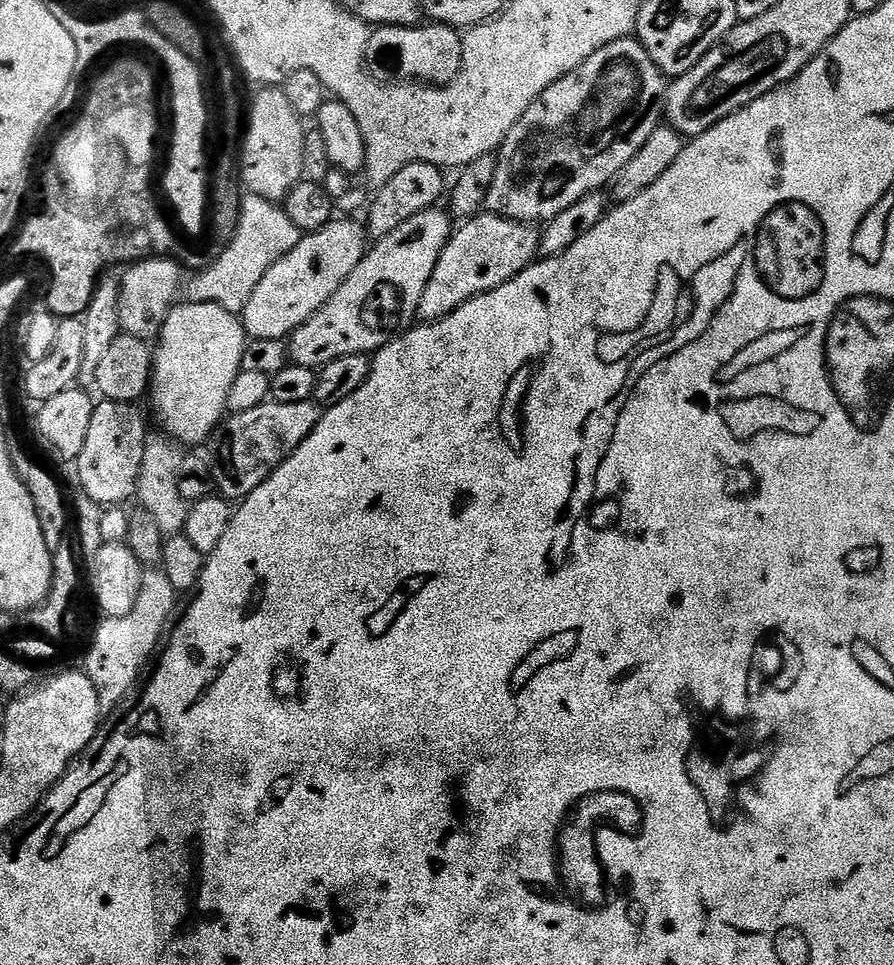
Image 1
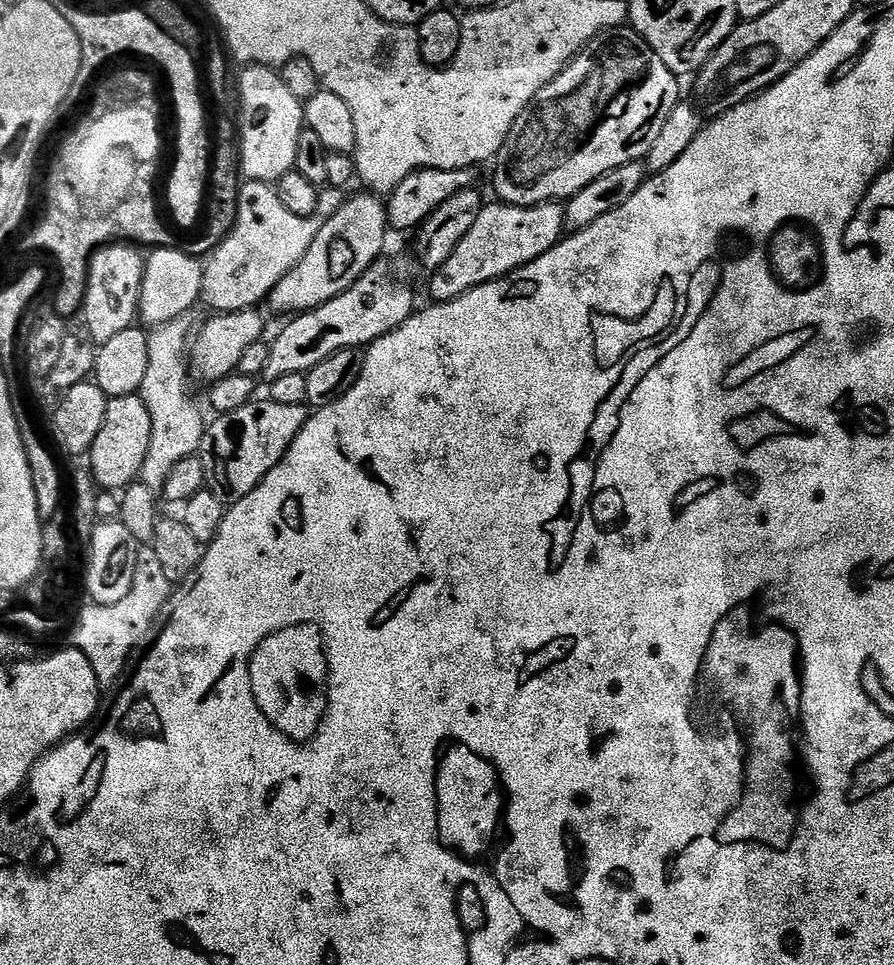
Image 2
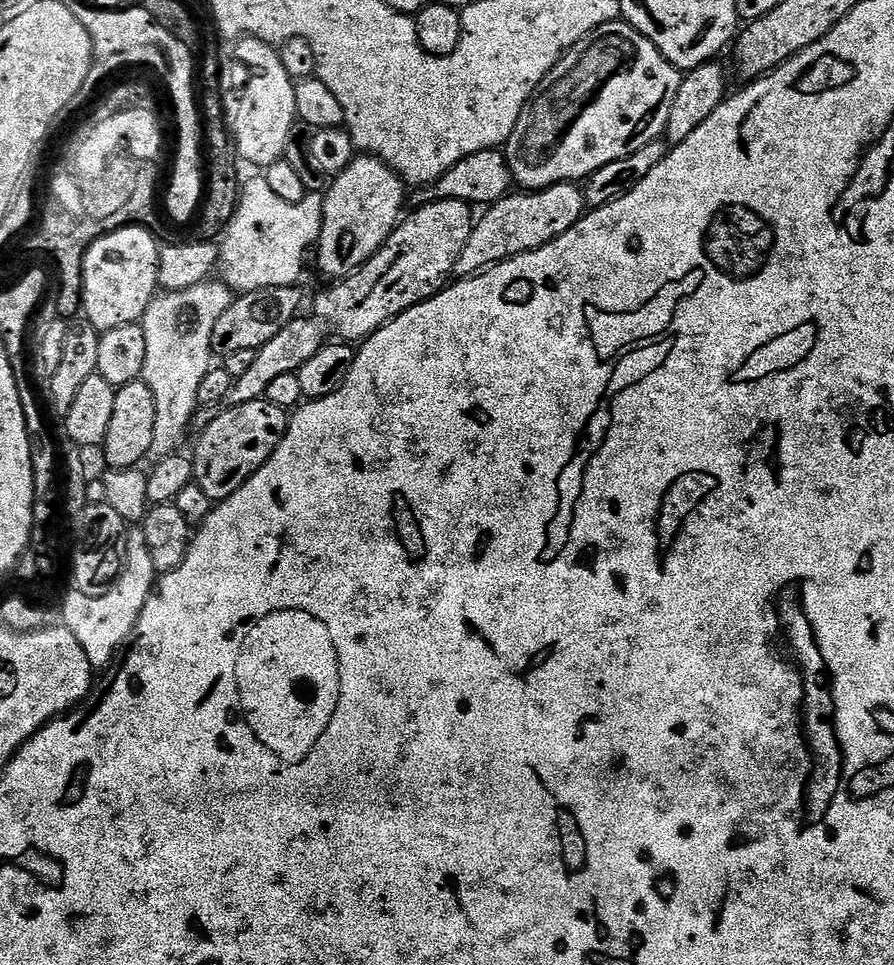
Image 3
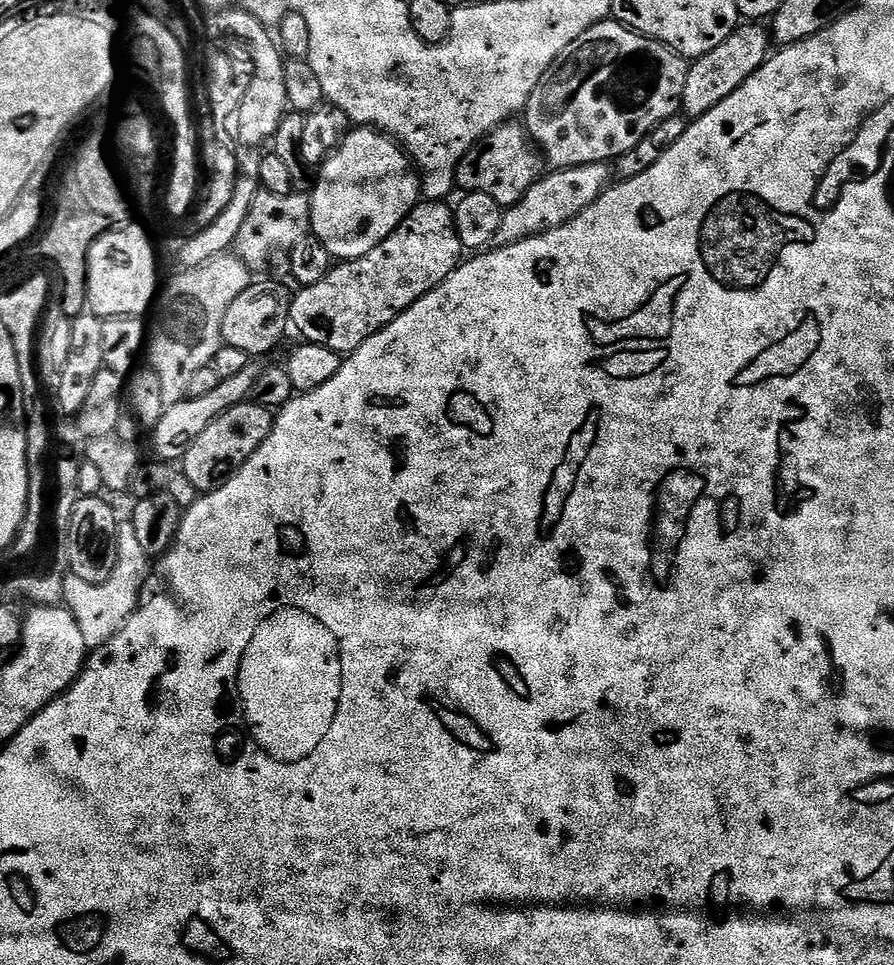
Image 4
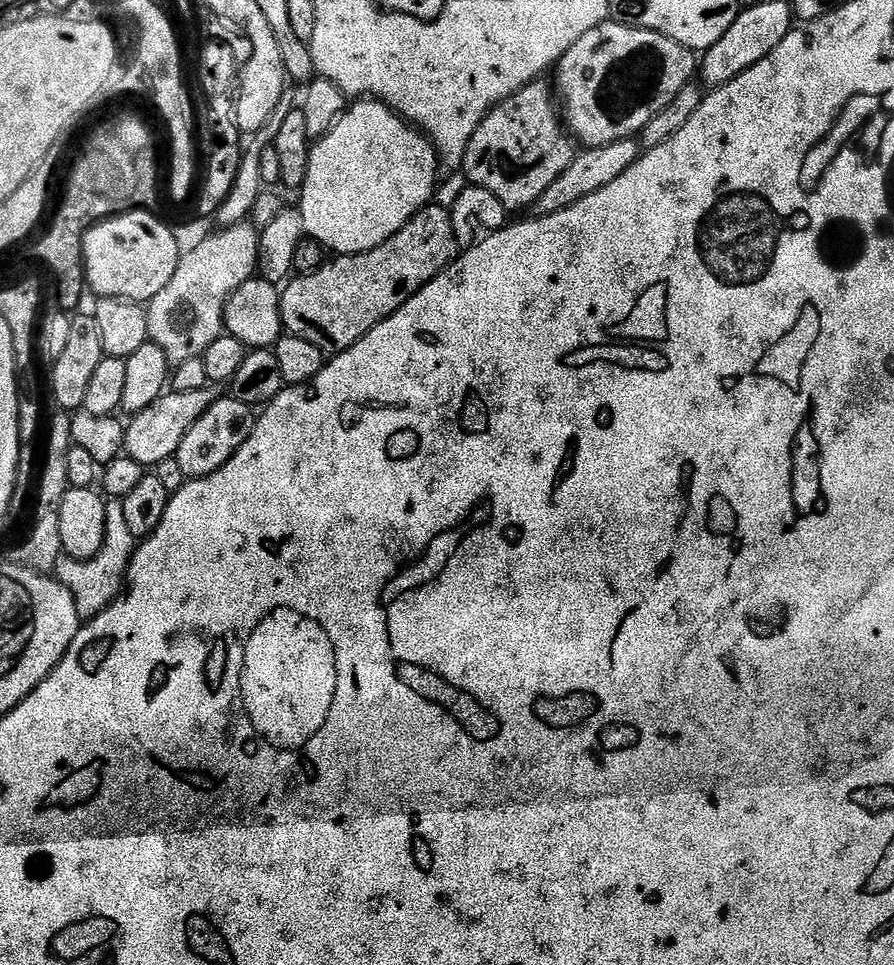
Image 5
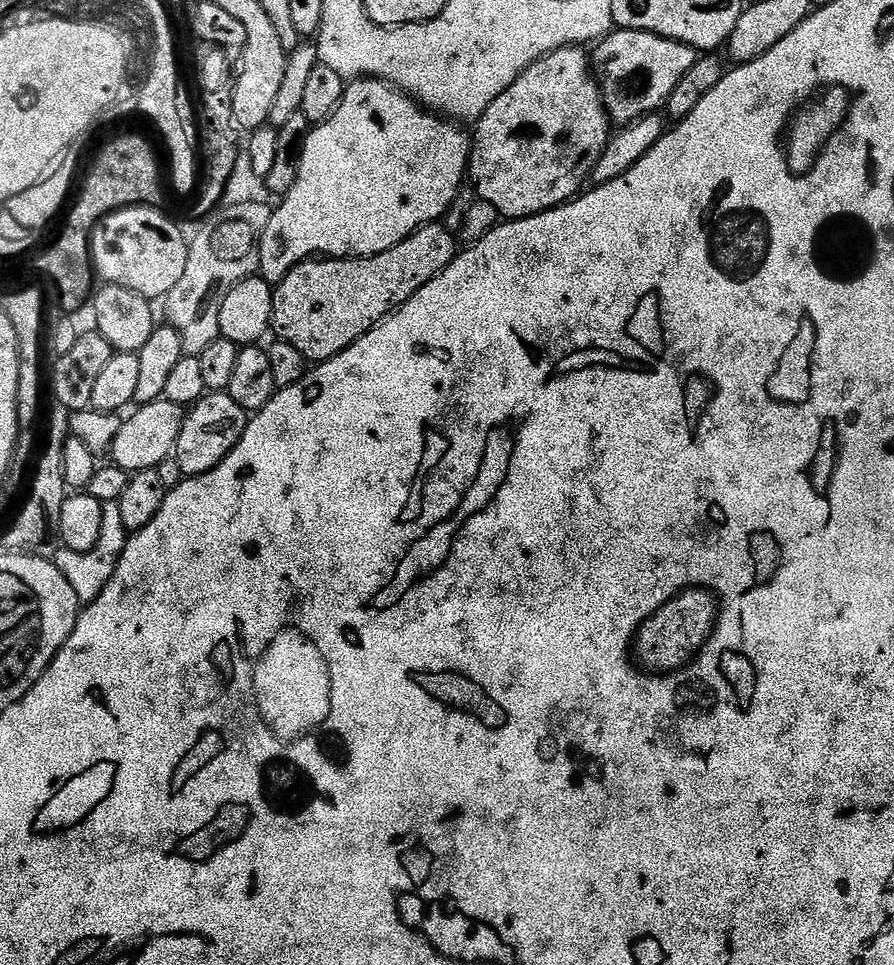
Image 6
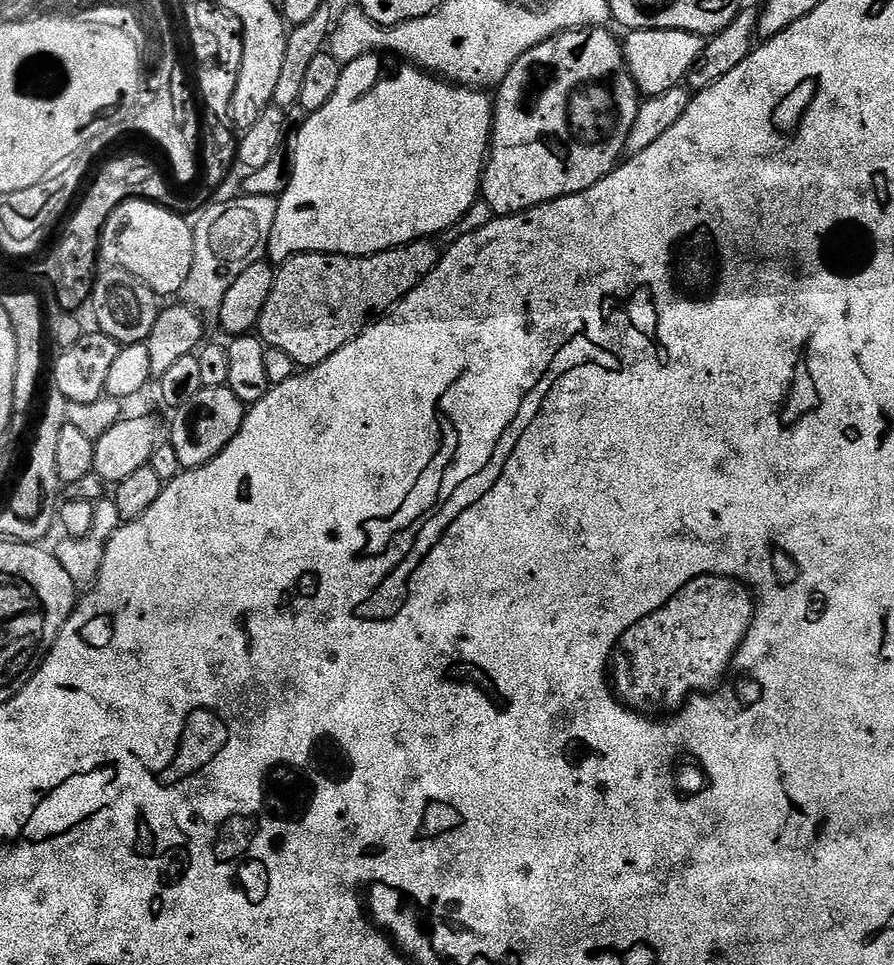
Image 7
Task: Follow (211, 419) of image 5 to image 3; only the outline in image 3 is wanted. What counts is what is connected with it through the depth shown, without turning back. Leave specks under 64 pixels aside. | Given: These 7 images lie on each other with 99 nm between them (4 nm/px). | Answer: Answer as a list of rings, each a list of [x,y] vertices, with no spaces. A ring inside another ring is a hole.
[[[258,399],[242,406],[224,408],[199,433],[196,452],[191,453],[194,483],[206,490],[213,502],[230,498],[262,465],[272,457],[274,450],[288,432],[289,413],[274,406],[269,400]]]

